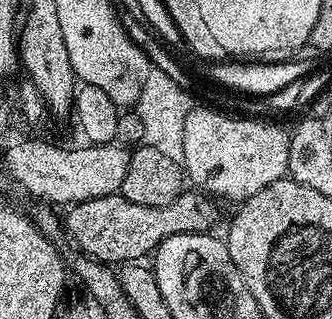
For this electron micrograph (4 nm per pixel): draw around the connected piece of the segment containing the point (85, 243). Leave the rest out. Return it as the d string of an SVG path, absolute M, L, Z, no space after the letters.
M194 188L183 189L182 194L172 200L172 204L164 204L160 208L132 204L132 200L119 192L112 196L100 196L96 200L73 203L65 211L64 230L68 238L70 234L77 249L97 262L125 264L153 255L168 236L211 233L218 222L218 206L219 203L210 195Z

